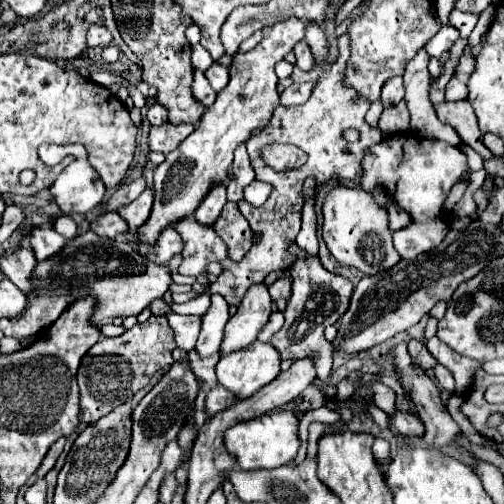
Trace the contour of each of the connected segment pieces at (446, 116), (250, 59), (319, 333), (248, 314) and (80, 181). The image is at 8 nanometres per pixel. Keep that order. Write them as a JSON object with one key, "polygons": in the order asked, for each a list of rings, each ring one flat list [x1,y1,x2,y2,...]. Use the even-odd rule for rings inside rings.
{"polygons":[[[461,99,461,101,443,101,439,105,435,105,435,111,437,111,437,117,451,125,461,141,469,147,473,147,483,159,491,159,493,153,483,145,483,139,481,139,481,131,477,127,477,119,475,119,475,113,473,113,473,107,467,99]],[[289,17,263,29,261,43,245,53,237,53,229,67,229,83,217,93,215,103,203,113,199,127,167,155,167,159,155,171,155,203,151,217,139,227,139,239,153,243,163,227,175,223,175,219,195,213,195,205,203,199,207,187,219,179,227,181,227,171,233,163,233,151,245,143,253,129,265,127,271,119,271,111,279,105,275,63,279,63,297,41,305,37,305,23,297,17]],[[295,241,289,243,291,255,295,255,295,263,291,263,289,273,293,279,291,299,283,311,285,325,271,339,271,345,281,353,281,359,311,359,317,369,321,369,321,381,327,381,331,373,333,351,331,343,325,339,323,331,327,325,335,325,349,307,349,299,353,293,353,283,347,277,335,275,327,271,319,257,309,257,305,249,301,249]],[[265,283,251,285,245,293,237,313,225,325,225,337,221,343,221,353,235,351,239,347,247,347,257,339,257,331,263,329,267,317,271,313,273,301]],[[69,144,66,152,72,152,75,159,61,171,55,185,49,189,61,211,65,213,87,213,95,209,103,195,105,185,97,171,89,165,86,149,81,144]]]}

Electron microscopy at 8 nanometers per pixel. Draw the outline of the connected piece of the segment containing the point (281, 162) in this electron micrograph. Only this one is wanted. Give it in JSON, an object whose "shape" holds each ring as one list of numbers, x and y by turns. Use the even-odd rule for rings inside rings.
{"shape":[[273,143,271,147,267,147,267,151,263,151,263,157,267,159,267,163,275,169,275,171,283,171,285,169,285,161,299,161,301,165,307,160,307,155,299,147,295,145,279,145]]}

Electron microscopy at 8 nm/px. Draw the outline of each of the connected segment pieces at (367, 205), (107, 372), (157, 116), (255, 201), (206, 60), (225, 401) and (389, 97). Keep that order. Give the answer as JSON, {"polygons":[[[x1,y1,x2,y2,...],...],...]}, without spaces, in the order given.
{"polygons":[[[337,185,323,197,323,241,331,255,343,263,357,267,365,275,391,269,401,257,393,249,391,231,387,225,387,211,381,209,371,195,355,187]],[[149,317,145,323,137,323,131,331,125,331,119,337,99,339,85,353,77,371,83,409,79,419,83,423,95,423,95,419,101,419,119,407,119,403,131,399,139,389,149,385,149,379,155,371,159,371,159,367,169,367,173,363,171,351,175,347,173,329,165,317]],[[153,103,153,105,147,109,147,119,149,119,151,125,165,123,165,121,167,121,167,109,165,109,161,103]],[[251,181,245,189,243,189,243,197,245,201,249,201,251,205,255,207,261,207,267,197,271,195,271,185,269,183,263,183,263,181]],[[195,45,193,47,193,67,199,71,207,71,207,67,211,67,211,63,213,63,213,57,209,55,209,51,203,49,201,45]],[[215,387,215,389,211,389,211,393,207,395,207,399,205,399,205,407,207,407,207,413,217,413,217,411,221,411,221,409,227,409,227,407,231,407,235,403,235,395,231,393,231,391,227,391,225,387]],[[391,77,385,85,383,85,383,91,381,91,381,99,383,99,383,105,385,107,391,107,395,103,399,103,403,99,403,77]]]}

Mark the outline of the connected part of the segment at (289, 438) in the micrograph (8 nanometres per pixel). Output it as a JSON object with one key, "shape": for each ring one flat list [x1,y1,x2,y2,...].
{"shape":[[271,411,261,417,241,421,225,431,225,449,229,455,235,457,237,467,251,471,251,469,275,469,295,459,299,449,299,435,297,435,299,417,293,411]]}

